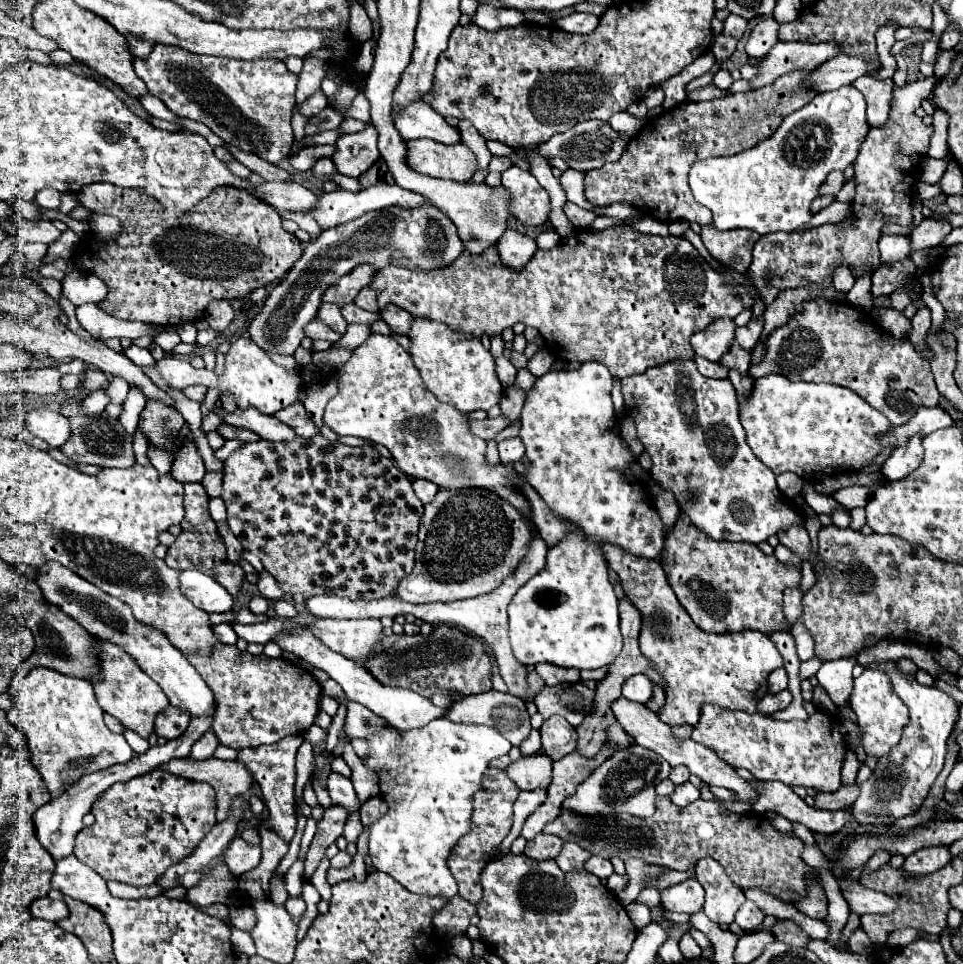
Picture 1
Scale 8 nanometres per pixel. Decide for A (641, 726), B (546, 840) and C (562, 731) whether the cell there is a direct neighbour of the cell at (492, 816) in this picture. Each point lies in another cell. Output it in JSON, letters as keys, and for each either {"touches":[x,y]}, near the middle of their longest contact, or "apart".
{"A":"apart","B":"apart","C":"apart"}

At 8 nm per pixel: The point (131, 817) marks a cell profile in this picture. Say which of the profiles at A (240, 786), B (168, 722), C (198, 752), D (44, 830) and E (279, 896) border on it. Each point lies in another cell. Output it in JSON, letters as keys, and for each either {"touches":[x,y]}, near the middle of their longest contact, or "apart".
{"A":{"touches":[196,781]},"B":"apart","C":"apart","D":{"touches":[116,782]},"E":"apart"}

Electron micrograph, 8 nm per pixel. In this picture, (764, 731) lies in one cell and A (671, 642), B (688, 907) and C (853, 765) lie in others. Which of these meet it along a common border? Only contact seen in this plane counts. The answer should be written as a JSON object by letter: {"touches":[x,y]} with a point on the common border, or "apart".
{"A":{"touches":[722,707]},"B":"apart","C":{"touches":[841,767]}}

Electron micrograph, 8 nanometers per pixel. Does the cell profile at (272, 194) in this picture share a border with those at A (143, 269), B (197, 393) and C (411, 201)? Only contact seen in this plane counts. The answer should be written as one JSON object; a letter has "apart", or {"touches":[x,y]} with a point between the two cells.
{"A":{"touches":[266,204]},"B":"apart","C":{"touches":[314,206]}}

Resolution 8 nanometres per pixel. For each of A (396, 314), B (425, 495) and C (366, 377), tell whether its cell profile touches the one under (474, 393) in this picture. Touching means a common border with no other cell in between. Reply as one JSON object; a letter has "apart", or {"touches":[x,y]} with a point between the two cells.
{"A":{"touches":[410,325]},"B":"apart","C":{"touches":[429,389]}}

